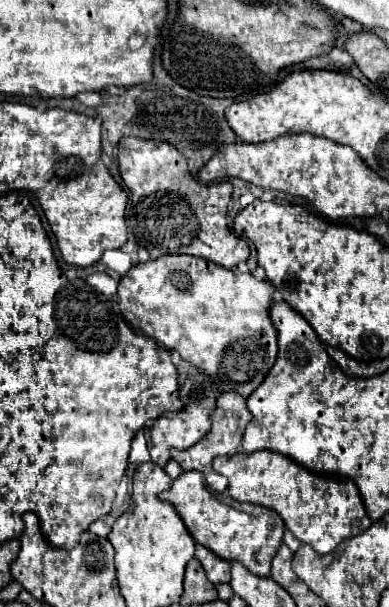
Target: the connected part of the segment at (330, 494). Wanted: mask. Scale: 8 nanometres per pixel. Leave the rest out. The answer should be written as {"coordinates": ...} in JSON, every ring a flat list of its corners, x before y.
{"coordinates":[[240,451,236,455,222,455,214,459,214,471,228,479,228,493,234,501,274,509,300,543,310,545,322,555,372,525,362,495,352,481,310,473,288,457,280,457,280,453,258,451,250,455]]}

